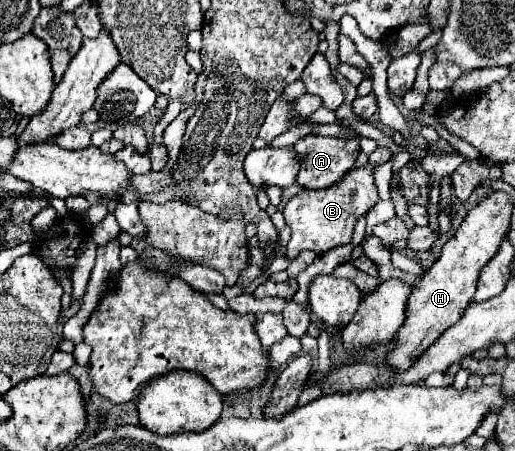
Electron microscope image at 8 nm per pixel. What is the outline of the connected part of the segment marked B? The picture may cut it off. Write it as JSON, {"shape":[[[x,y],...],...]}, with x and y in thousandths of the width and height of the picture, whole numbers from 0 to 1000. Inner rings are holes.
{"shape":[[[713,361],[709,370],[685,370],[666,401],[631,415],[627,424],[588,419],[553,455],[550,477],[557,503],[565,508],[565,534],[553,548],[557,574],[573,574],[581,557],[604,552],[612,561],[631,561],[654,543],[670,543],[682,534],[689,490],[709,477],[732,450],[732,419],[724,401],[724,366]]]}

